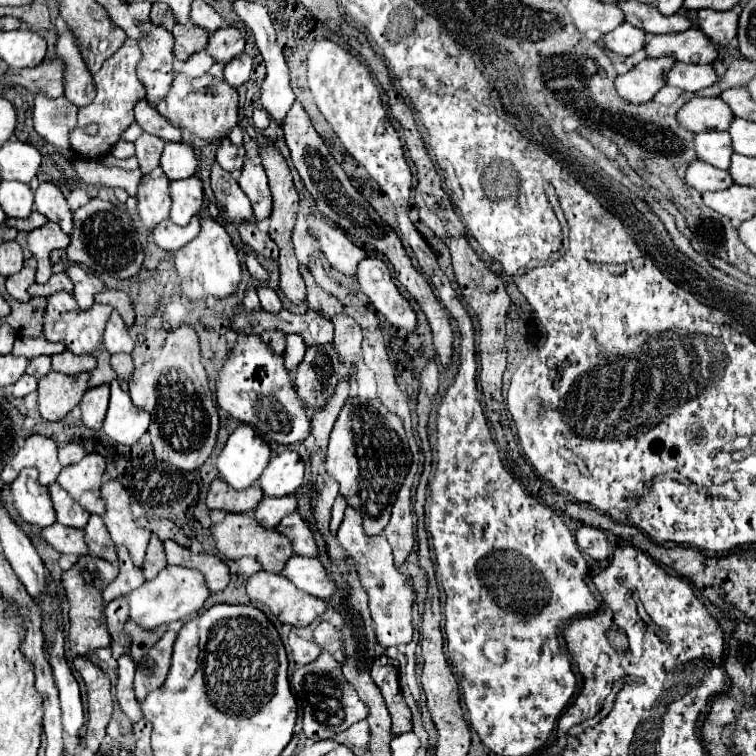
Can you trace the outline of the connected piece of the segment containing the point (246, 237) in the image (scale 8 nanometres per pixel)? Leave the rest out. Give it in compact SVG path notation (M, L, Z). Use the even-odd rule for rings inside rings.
M249 223L249 225L239 225L239 233L241 233L241 239L245 245L249 245L255 253L261 253L265 257L277 257L279 255L279 249L277 245L273 243L273 239L269 237L267 231L259 231L255 223Z

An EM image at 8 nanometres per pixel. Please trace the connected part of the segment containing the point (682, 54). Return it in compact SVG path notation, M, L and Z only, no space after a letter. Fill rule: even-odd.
M687 29L683 33L651 35L647 37L645 51L649 57L675 57L683 63L713 63L719 55L717 47L699 29Z

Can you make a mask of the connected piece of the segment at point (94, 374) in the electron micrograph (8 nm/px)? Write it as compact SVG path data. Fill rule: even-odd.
M105 349L97 353L97 367L91 371L91 381L89 381L89 387L97 387L97 385L111 383L113 379L117 379L117 373L111 369L109 359L111 359L111 355L109 355Z

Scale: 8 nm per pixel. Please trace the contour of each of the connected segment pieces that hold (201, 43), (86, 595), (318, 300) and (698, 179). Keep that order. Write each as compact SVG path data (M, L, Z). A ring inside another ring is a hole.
M171 21L169 25L171 35L175 37L175 43L173 43L173 53L179 61L187 61L193 53L205 49L207 45L207 39L209 39L209 31L207 29L201 29L193 23L187 23L187 25L181 25L177 21Z
M85 555L81 557L73 569L63 573L63 587L65 593L69 597L71 603L71 611L69 611L69 619L71 619L71 627L69 627L69 647L75 655L87 655L89 651L95 651L99 647L109 647L109 631L105 625L105 615L103 615L103 589L105 585L109 585L115 577L117 577L117 565L93 557L93 555Z
M301 267L301 275L305 279L305 285L307 285L307 303L309 303L309 309L313 311L323 311L327 313L329 317L337 315L343 311L343 303L329 291L321 289L317 283L315 283L315 277L309 273L309 269Z
M695 161L685 175L685 181L695 187L697 191L705 193L705 191L721 191L721 189L729 189L729 185L733 185L733 177L729 177L729 171L723 169L713 169L713 165L705 163L705 161Z

